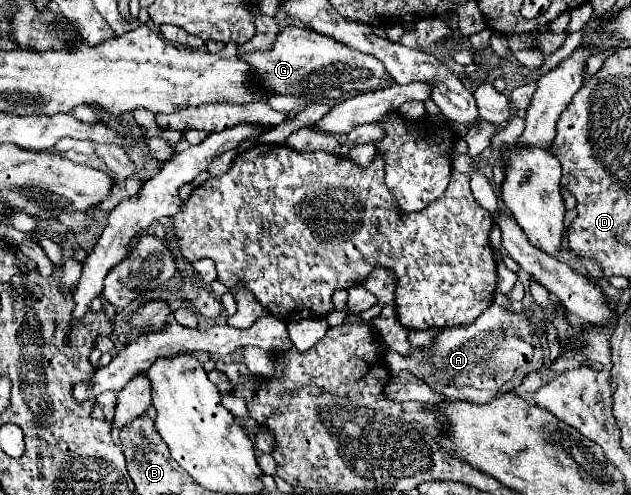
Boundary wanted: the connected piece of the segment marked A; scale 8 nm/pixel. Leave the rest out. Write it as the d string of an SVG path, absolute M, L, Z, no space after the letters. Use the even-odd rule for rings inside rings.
M493 303L477 317L477 321L453 329L441 329L435 345L427 351L415 349L411 357L401 357L397 351L387 353L385 365L389 371L411 371L435 393L441 393L447 399L489 403L495 397L519 387L527 373L539 371L543 365L543 349L525 315L511 313Z

